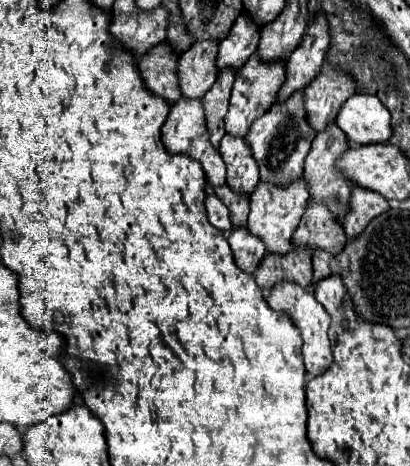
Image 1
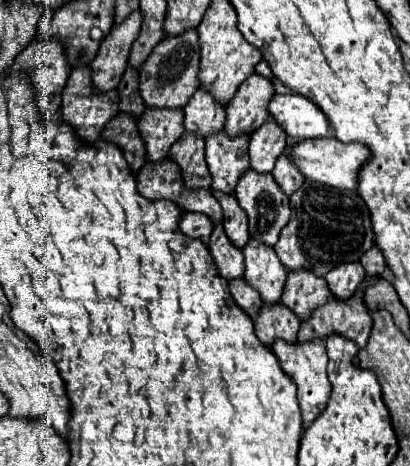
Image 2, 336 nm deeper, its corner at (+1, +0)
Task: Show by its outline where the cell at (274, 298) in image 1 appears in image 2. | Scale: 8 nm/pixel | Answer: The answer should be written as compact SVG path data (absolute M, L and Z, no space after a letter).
M275 341L273 353L279 359L281 369L293 379L297 385L297 401L301 407L301 421L303 427L309 427L321 411L327 407L327 399L331 393L331 385L327 379L327 353L325 353L325 343L323 341L311 341L311 343L297 343L297 345L287 345L285 341Z

